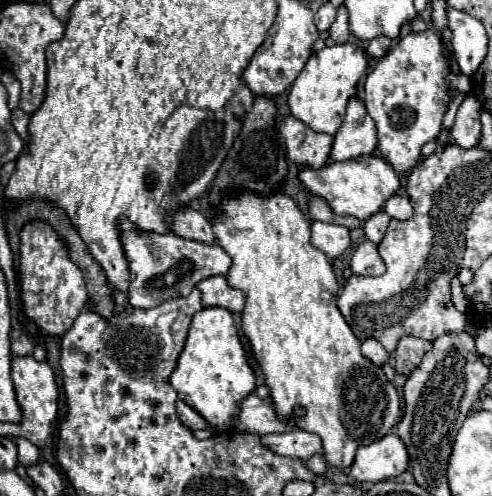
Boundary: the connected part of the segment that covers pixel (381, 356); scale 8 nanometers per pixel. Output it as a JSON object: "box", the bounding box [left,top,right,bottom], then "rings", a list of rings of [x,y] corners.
{"box":[362,338,388,366],"rings":[[[366,338],[362,342],[362,354],[378,366],[382,366],[388,360],[388,352],[382,348],[382,344],[376,338]]]}

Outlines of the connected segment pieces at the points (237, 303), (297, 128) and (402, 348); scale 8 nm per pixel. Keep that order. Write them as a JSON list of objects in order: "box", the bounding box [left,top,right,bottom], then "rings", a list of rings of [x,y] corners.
[{"box":[198,276,246,314],"rings":[[[212,276],[198,284],[198,290],[202,292],[202,304],[204,306],[220,306],[234,314],[240,314],[246,304],[246,296],[240,290],[234,290],[228,286],[226,276]]]},{"box":[280,116,332,168],"rings":[[[294,116],[280,118],[280,136],[286,142],[288,160],[298,168],[322,168],[328,162],[332,148],[332,136],[312,132],[302,120]]]},{"box":[394,336,432,376],"rings":[[[402,336],[398,342],[398,348],[394,352],[396,360],[396,372],[402,376],[410,376],[418,366],[422,356],[432,348],[432,342],[420,340],[414,336]]]}]

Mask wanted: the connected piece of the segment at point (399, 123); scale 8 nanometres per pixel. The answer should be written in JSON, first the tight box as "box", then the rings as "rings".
{"box":[364,28,450,172],"rings":[[[428,28],[420,34],[406,34],[400,42],[370,70],[364,80],[364,104],[376,122],[378,148],[396,172],[414,168],[420,160],[420,148],[436,140],[442,132],[442,120],[450,106],[450,90],[446,84],[448,58],[442,38]]]}

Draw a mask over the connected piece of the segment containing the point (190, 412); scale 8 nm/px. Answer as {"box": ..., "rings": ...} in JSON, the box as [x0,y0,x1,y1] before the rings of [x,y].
{"box":[176,400,208,430],"rings":[[[178,400],[178,402],[176,402],[176,412],[178,412],[178,418],[180,418],[190,430],[204,430],[204,428],[208,428],[208,422],[206,422],[194,408],[190,408],[184,400]]]}

